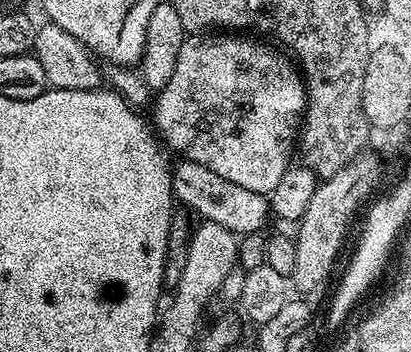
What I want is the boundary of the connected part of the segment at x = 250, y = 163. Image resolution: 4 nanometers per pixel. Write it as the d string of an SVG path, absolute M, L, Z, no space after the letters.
M191 34L184 39L181 46L181 54L177 54L177 66L173 70L173 78L164 88L158 89L154 97L155 104L155 124L159 127L159 132L163 135L163 140L178 155L185 160L192 160L198 164L203 164L206 168L212 168L221 178L229 178L229 182L237 182L237 186L245 186L245 190L253 190L270 194L273 186L277 186L277 181L281 179L281 174L292 163L291 151L294 153L297 148L297 137L301 132L303 122L303 111L307 108L307 89L303 86L303 78L300 69L294 63L286 60L288 57L282 51L274 52L271 48L266 48L263 44L258 44L255 40L242 40L239 34Z

